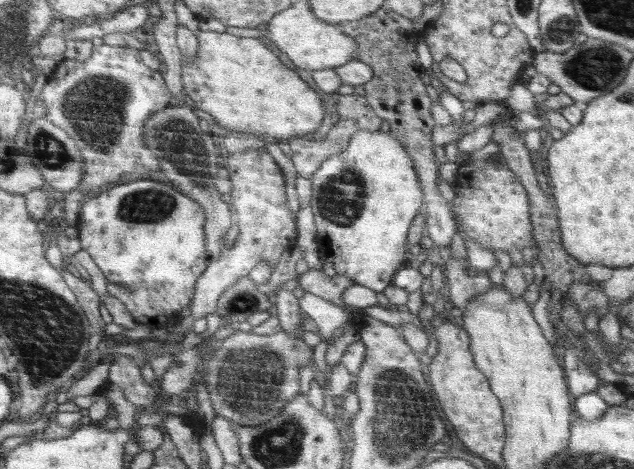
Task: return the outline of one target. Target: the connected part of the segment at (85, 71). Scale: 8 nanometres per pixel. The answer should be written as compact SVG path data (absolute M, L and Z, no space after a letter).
M107 44L93 46L91 56L83 62L67 58L58 62L56 71L50 74L40 93L40 101L47 108L47 118L75 140L83 156L83 179L77 188L86 191L117 181L125 173L137 171L147 175L161 170L160 160L145 143L144 126L152 113L169 105L171 97L164 78L141 61L139 50L129 45Z

